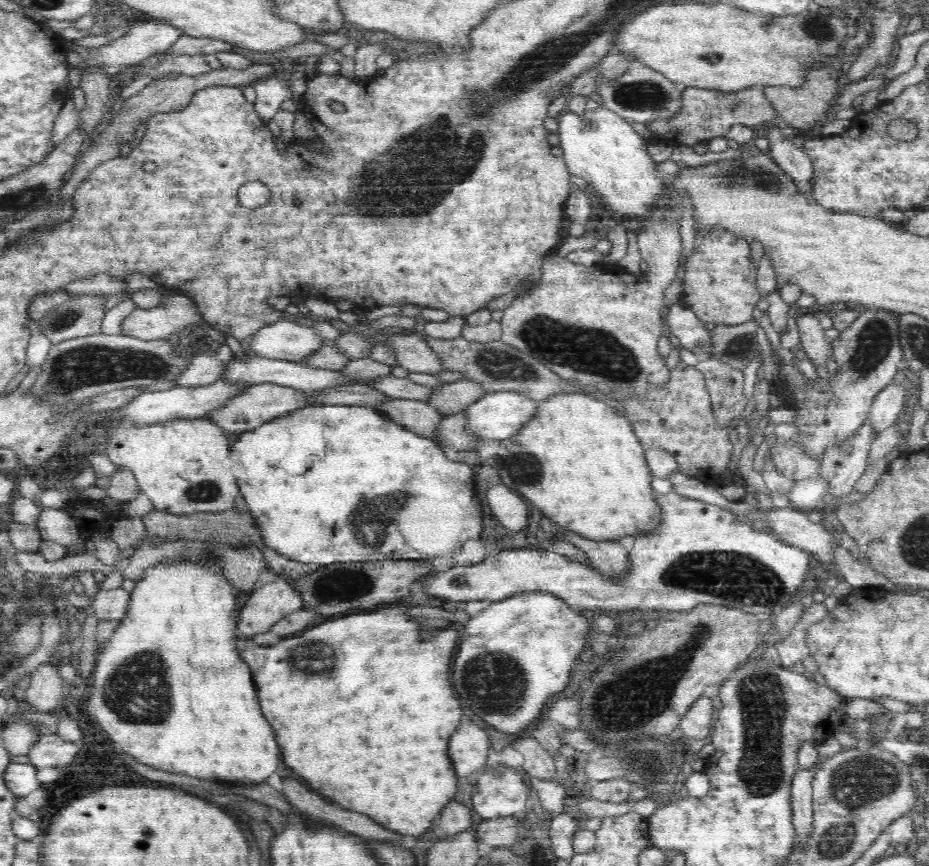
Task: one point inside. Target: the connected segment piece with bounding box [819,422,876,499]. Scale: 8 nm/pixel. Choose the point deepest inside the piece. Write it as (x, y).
(843, 464)

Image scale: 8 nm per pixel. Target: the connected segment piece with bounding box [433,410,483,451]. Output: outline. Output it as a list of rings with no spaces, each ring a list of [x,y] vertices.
[[[466,410],[446,415],[439,428],[436,428],[436,438],[433,440],[440,444],[440,447],[446,446],[456,451],[476,451],[483,442],[466,431]]]

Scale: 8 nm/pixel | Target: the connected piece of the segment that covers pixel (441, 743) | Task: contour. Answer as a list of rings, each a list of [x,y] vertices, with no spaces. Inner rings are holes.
[[[392,604],[392,608],[384,608],[376,612],[370,610],[366,614],[352,614],[346,618],[325,622],[302,631],[300,636],[294,634],[281,639],[278,644],[272,646],[256,645],[239,650],[239,652],[244,652],[244,656],[240,657],[244,661],[248,660],[251,675],[256,680],[256,690],[260,692],[264,718],[276,730],[276,736],[278,736],[276,740],[278,740],[284,764],[290,766],[300,778],[304,778],[314,792],[338,802],[346,810],[370,814],[370,818],[376,818],[384,828],[408,836],[409,839],[410,836],[418,839],[420,835],[428,832],[428,829],[432,830],[434,818],[442,812],[446,802],[452,800],[456,794],[458,778],[456,778],[456,772],[452,770],[452,762],[448,756],[448,740],[460,726],[460,718],[462,718],[462,706],[456,700],[452,692],[452,684],[450,684],[450,664],[452,664],[454,650],[457,650],[458,634],[440,634],[438,638],[432,638],[430,642],[420,642],[418,630],[420,626],[418,622],[410,618],[410,610],[406,606]]]

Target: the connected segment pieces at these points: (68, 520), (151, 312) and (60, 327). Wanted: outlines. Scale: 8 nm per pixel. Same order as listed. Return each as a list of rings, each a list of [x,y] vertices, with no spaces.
[[[52,508],[42,510],[36,525],[42,540],[52,540],[65,547],[84,547],[84,541],[78,536],[74,520],[64,510],[52,510]]]
[[[175,294],[161,300],[153,309],[136,307],[126,322],[122,322],[122,335],[142,340],[168,339],[188,325],[203,321],[195,301],[188,294]]]
[[[74,296],[53,308],[47,316],[34,322],[53,344],[66,339],[102,333],[101,325],[107,311],[104,296]]]

